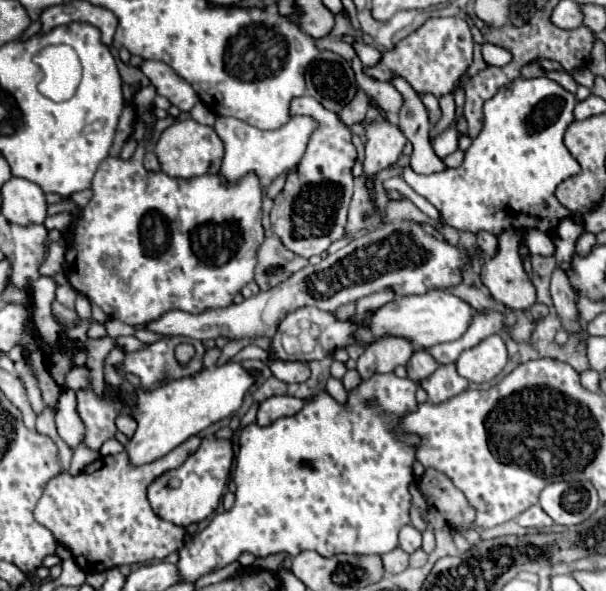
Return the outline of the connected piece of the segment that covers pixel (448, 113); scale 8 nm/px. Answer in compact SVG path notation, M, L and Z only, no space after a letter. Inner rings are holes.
M461 77L459 80L459 84L455 87L455 90L451 92L451 94L447 94L442 96L439 99L439 105L442 111L442 117L439 122L430 130L429 138L432 142L438 134L447 129L451 123L453 123L456 119L456 105L454 101L455 92L458 88L464 86L464 77Z

